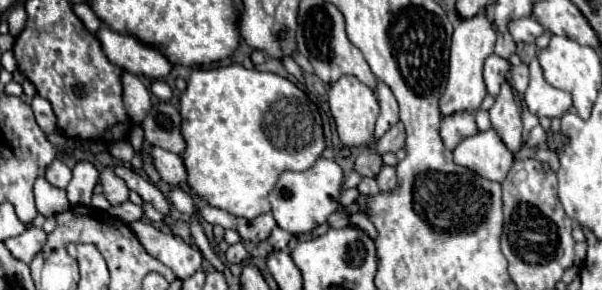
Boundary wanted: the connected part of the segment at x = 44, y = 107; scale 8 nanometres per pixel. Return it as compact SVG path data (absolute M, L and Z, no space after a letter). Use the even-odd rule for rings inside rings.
M36 94L34 100L32 100L32 110L34 110L36 122L42 128L42 132L46 132L46 134L60 134L60 128L56 126L56 116L54 116L52 104L48 104L48 100L44 100L42 96Z

